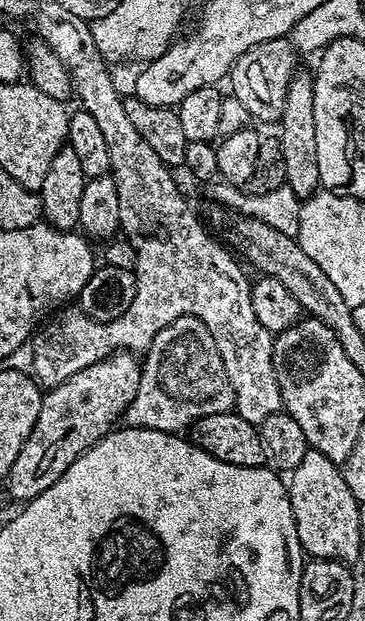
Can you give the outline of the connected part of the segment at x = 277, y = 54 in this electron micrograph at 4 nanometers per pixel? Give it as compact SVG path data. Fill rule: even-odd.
M287 38L271 39L257 47L251 47L232 67L230 72L230 94L242 101L248 115L253 119L261 119L264 123L279 124L282 109L286 101L286 89L290 85L292 75L298 70L296 51L288 44Z

